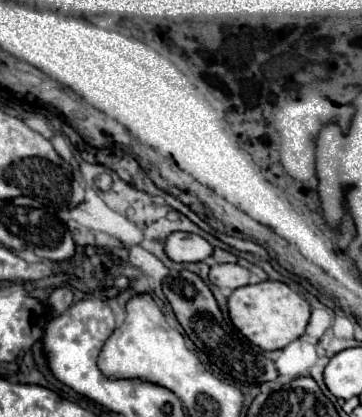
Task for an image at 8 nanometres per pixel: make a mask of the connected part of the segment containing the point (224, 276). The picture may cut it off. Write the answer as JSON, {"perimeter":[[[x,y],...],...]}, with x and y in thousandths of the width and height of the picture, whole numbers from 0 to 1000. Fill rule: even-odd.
{"perimeter":[[[635,631],[586,635],[575,664],[580,664],[586,683],[597,683],[608,693],[641,698],[641,693],[685,683],[685,645],[674,645],[663,635],[635,635]]]}

